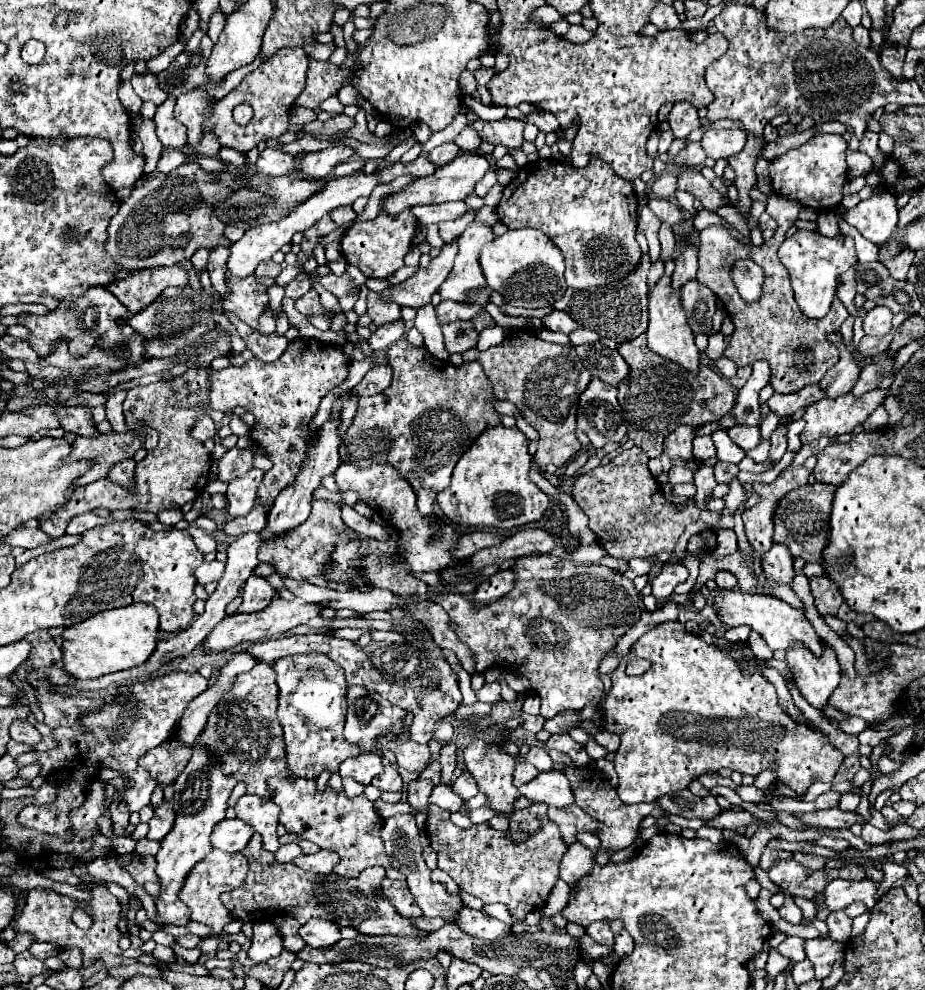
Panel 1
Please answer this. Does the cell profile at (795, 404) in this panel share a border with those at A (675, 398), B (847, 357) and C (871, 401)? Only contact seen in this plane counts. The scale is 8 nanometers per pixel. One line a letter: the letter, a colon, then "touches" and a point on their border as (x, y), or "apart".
A: apart
B: touches (822, 389)
C: touches (814, 402)

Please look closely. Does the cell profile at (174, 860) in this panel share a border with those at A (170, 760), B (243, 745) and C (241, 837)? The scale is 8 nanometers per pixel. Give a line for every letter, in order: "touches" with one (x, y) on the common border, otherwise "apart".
A: touches (185, 765)
B: touches (218, 759)
C: touches (212, 830)

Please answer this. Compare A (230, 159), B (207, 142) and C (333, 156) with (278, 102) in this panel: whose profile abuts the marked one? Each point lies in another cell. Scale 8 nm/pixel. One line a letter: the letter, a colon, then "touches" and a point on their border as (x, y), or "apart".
A: touches (232, 147)
B: touches (216, 136)
C: apart

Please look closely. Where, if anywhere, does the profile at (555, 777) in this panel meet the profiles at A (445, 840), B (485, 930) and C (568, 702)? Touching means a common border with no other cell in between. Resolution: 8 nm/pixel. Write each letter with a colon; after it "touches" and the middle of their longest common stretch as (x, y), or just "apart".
A: touches (541, 802)
B: apart
C: apart

